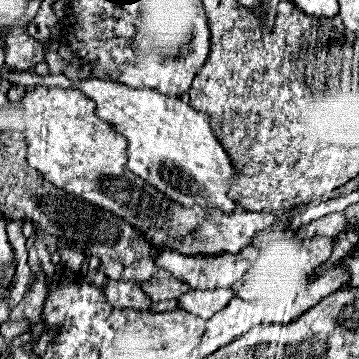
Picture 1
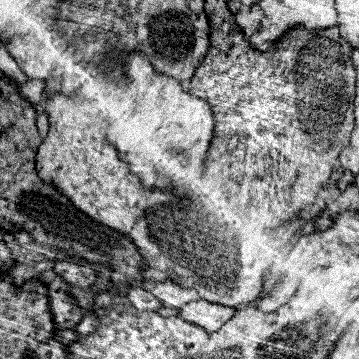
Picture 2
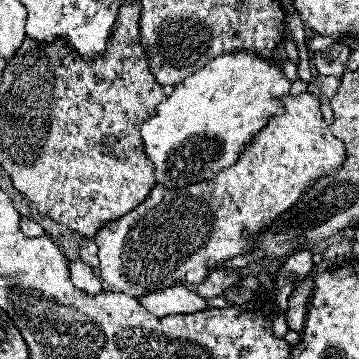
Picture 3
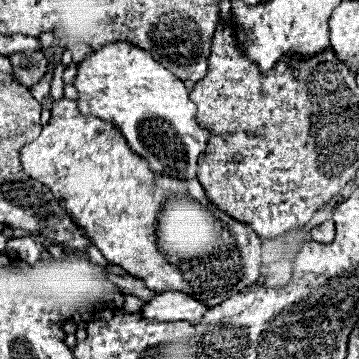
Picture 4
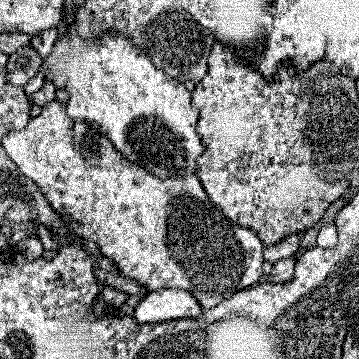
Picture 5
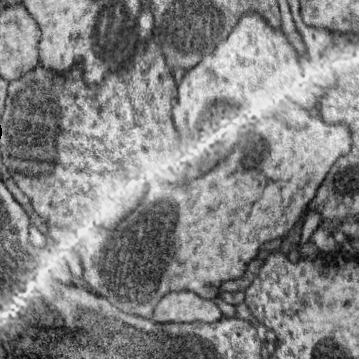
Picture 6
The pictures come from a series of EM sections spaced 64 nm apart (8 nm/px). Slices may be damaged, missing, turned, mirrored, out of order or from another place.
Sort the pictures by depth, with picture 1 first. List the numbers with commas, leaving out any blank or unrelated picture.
1, 2, 3, 4, 5, 6

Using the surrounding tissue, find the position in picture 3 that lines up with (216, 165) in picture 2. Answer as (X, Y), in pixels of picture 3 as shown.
(136, 177)

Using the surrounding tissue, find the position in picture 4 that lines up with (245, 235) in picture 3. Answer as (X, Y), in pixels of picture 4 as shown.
(112, 240)

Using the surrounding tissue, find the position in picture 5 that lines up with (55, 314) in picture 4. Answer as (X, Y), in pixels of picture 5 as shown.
(55, 313)

